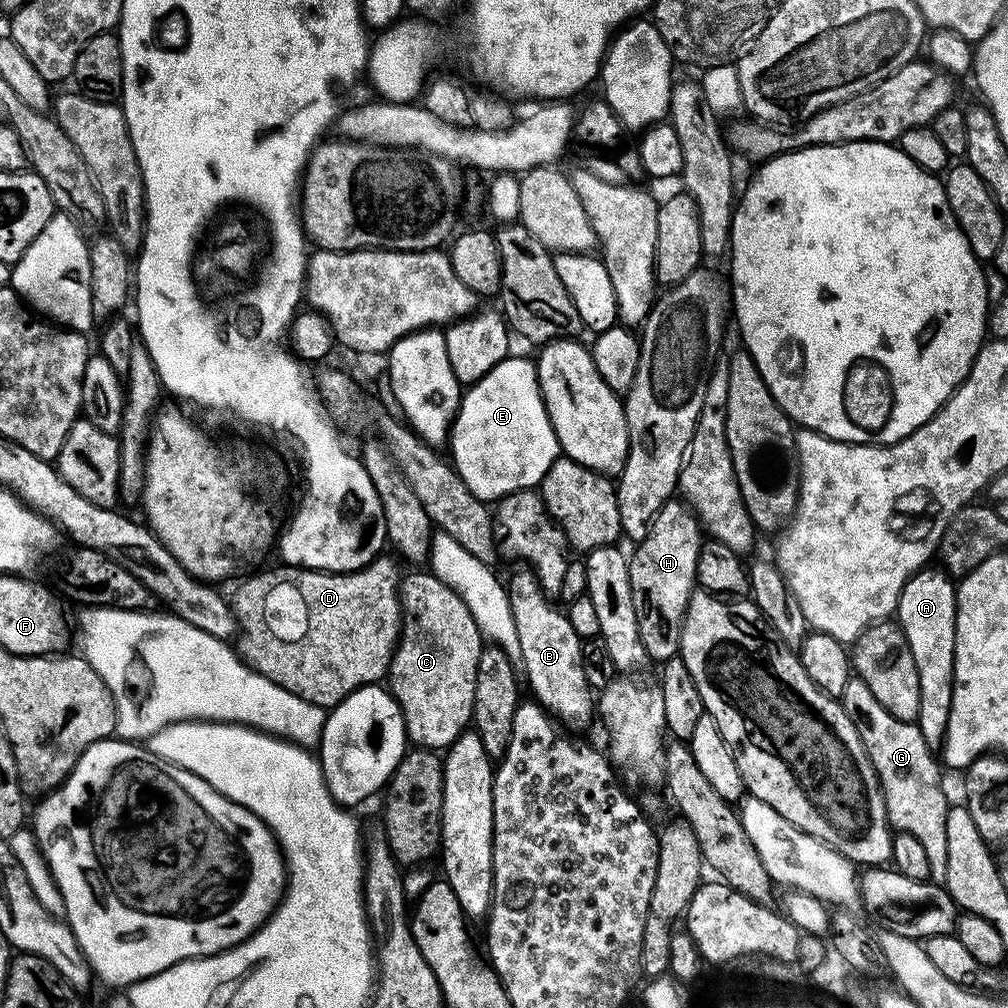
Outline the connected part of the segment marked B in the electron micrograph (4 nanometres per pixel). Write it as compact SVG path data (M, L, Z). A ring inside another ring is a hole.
M528 574L524 588L507 589L510 610L517 624L523 656L522 672L528 675L535 703L568 728L584 728L594 720L594 690L588 684L582 662L581 637L570 626L567 615L555 608L540 588L535 575Z

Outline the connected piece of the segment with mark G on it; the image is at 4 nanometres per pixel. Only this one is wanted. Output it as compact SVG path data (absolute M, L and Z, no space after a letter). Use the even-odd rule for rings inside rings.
M859 678L849 679L842 697L842 703L846 714L855 722L866 754L870 758L870 762L873 764L874 770L880 779L880 786L884 792L884 805L888 811L889 825L896 832L914 834L914 838L918 838L918 842L922 842L922 846L926 846L926 855L930 857L930 862L932 863L931 879L936 882L943 881L948 869L946 814L950 807L950 801L948 801L947 794L944 793L943 786L940 785L941 765L938 763L938 760L938 765L936 765L936 760L932 757L935 756L933 749L929 748L926 738L922 738L922 730L919 723L894 718L894 714L890 714L880 705L878 698L874 698L874 694L870 694L866 682Z

